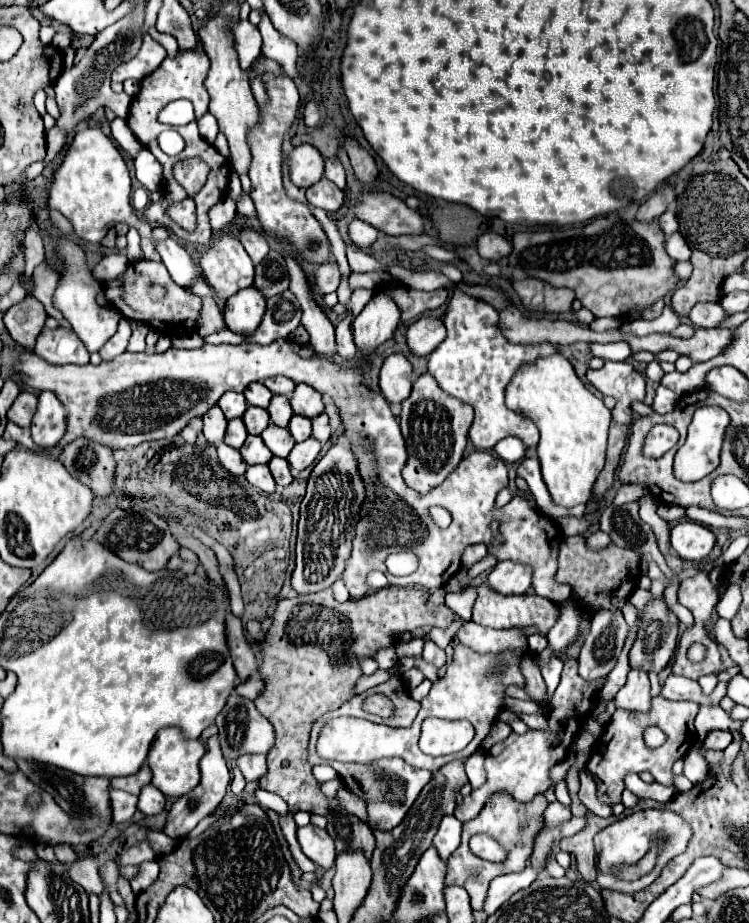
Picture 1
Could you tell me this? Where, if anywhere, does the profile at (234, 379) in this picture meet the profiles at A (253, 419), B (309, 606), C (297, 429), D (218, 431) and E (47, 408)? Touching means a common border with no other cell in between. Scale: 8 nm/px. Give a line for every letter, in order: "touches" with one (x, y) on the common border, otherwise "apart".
A: apart
B: touches (411, 586)
C: apart
D: touches (208, 409)
E: touches (66, 416)

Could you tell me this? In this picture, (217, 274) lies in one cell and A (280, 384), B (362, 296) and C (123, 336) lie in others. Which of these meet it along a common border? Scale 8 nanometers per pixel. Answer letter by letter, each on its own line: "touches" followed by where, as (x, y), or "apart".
A: apart
B: apart
C: apart

